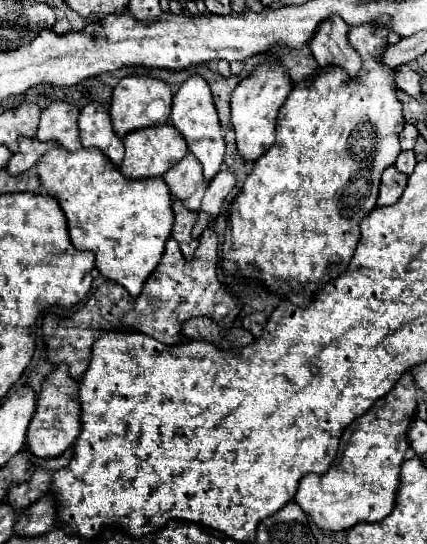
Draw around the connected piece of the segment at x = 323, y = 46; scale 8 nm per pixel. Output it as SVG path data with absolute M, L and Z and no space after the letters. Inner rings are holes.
M329 18L319 26L319 34L309 42L311 52L321 68L339 66L355 78L363 66L359 52L349 44L349 26L341 18Z

